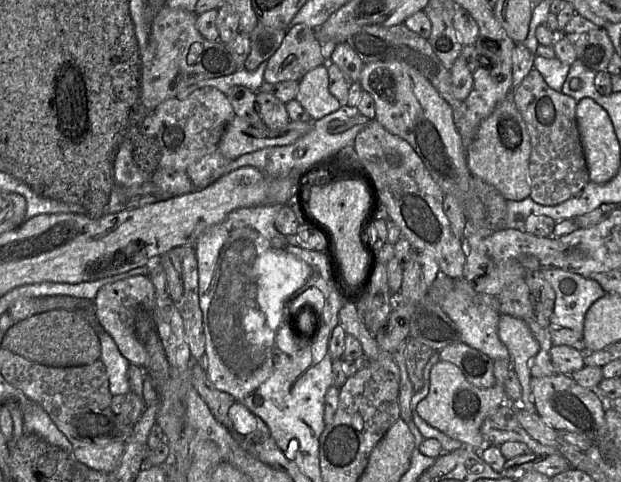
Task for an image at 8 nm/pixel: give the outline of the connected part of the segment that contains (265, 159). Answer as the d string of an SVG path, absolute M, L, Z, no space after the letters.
M342 105L337 111L332 112L321 119L314 121L312 129L303 137L292 144L285 146L273 146L250 152L231 161L225 168L225 175L244 166L252 166L262 171L269 180L277 179L281 176L295 176L300 169L306 168L312 163L333 155L341 150L352 150L358 133L366 124L357 124L346 129L339 134L329 133L329 123L332 120L346 121L360 114L357 107Z

